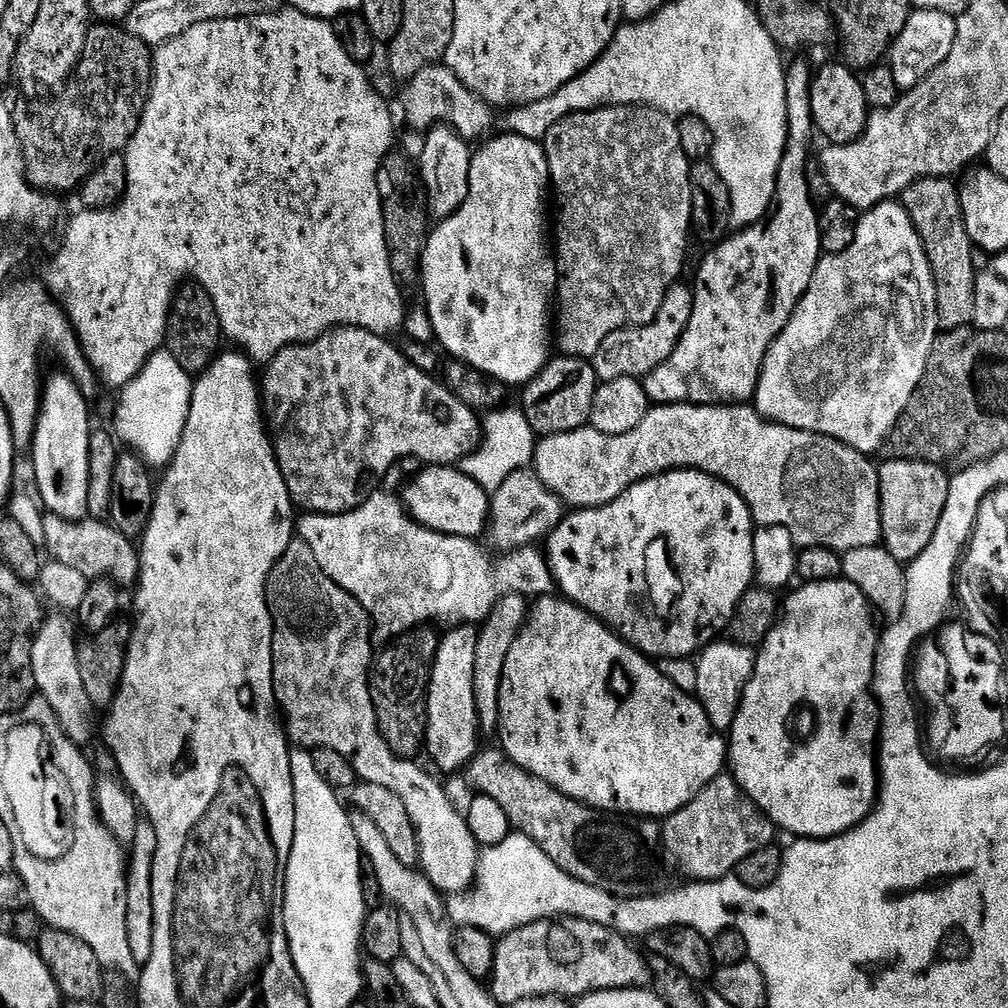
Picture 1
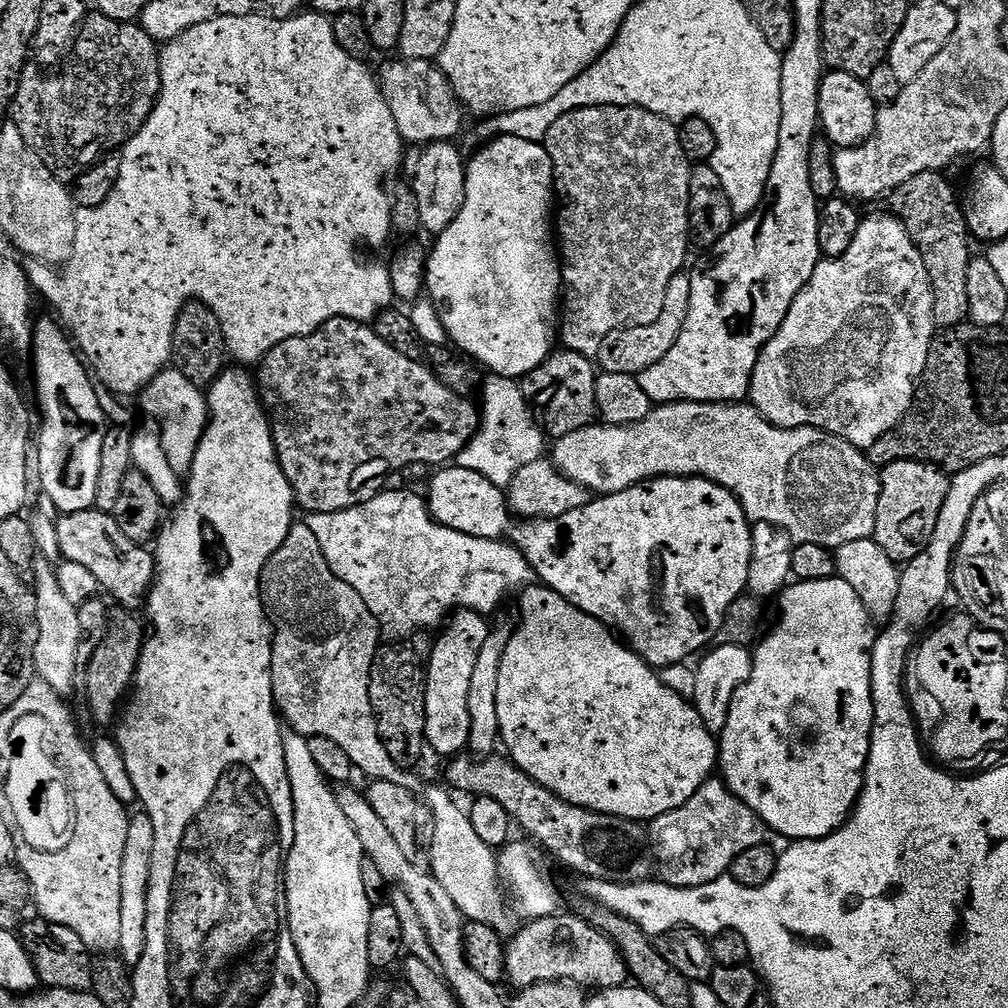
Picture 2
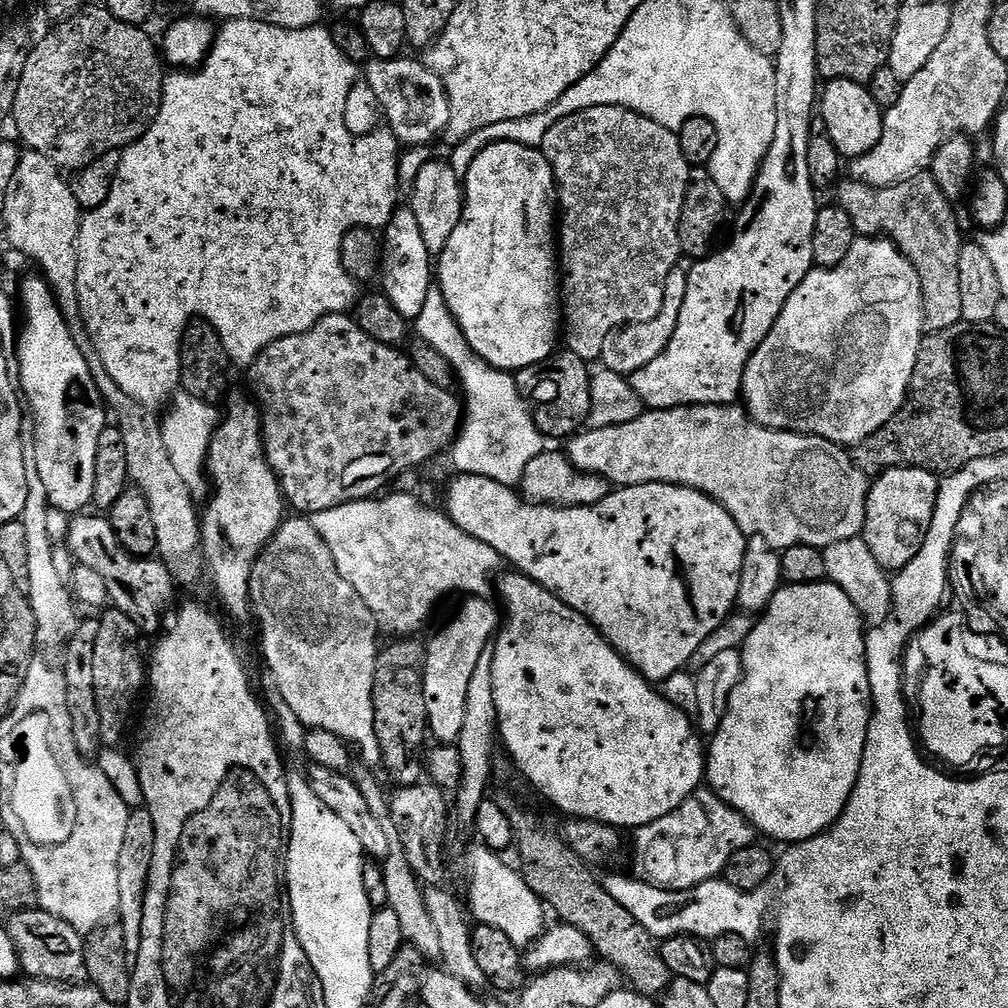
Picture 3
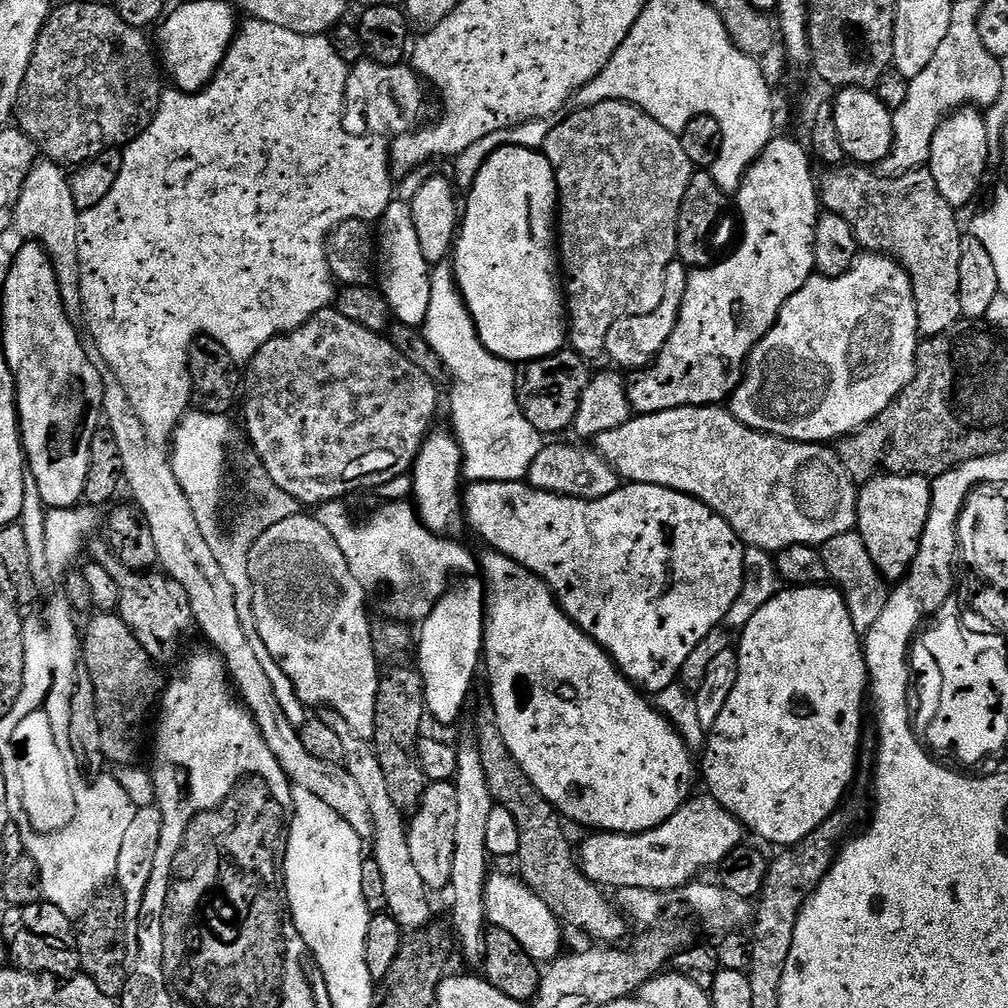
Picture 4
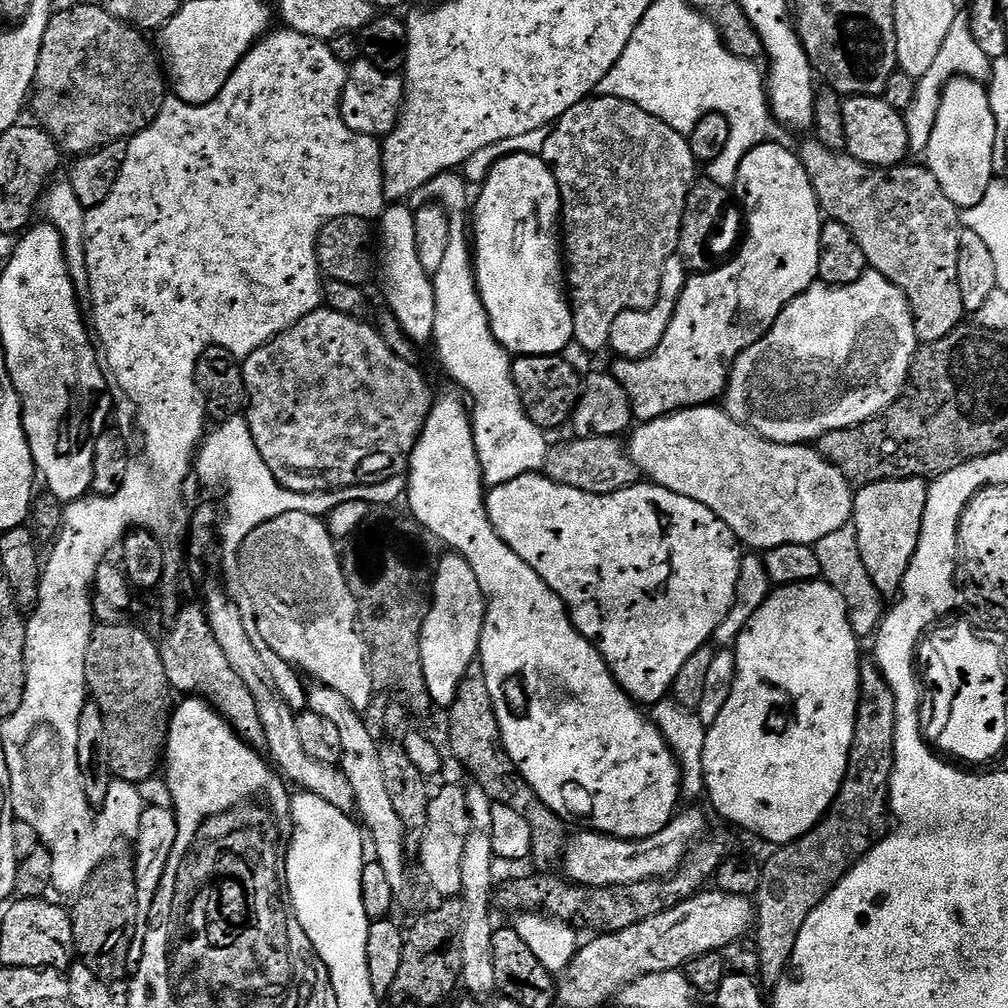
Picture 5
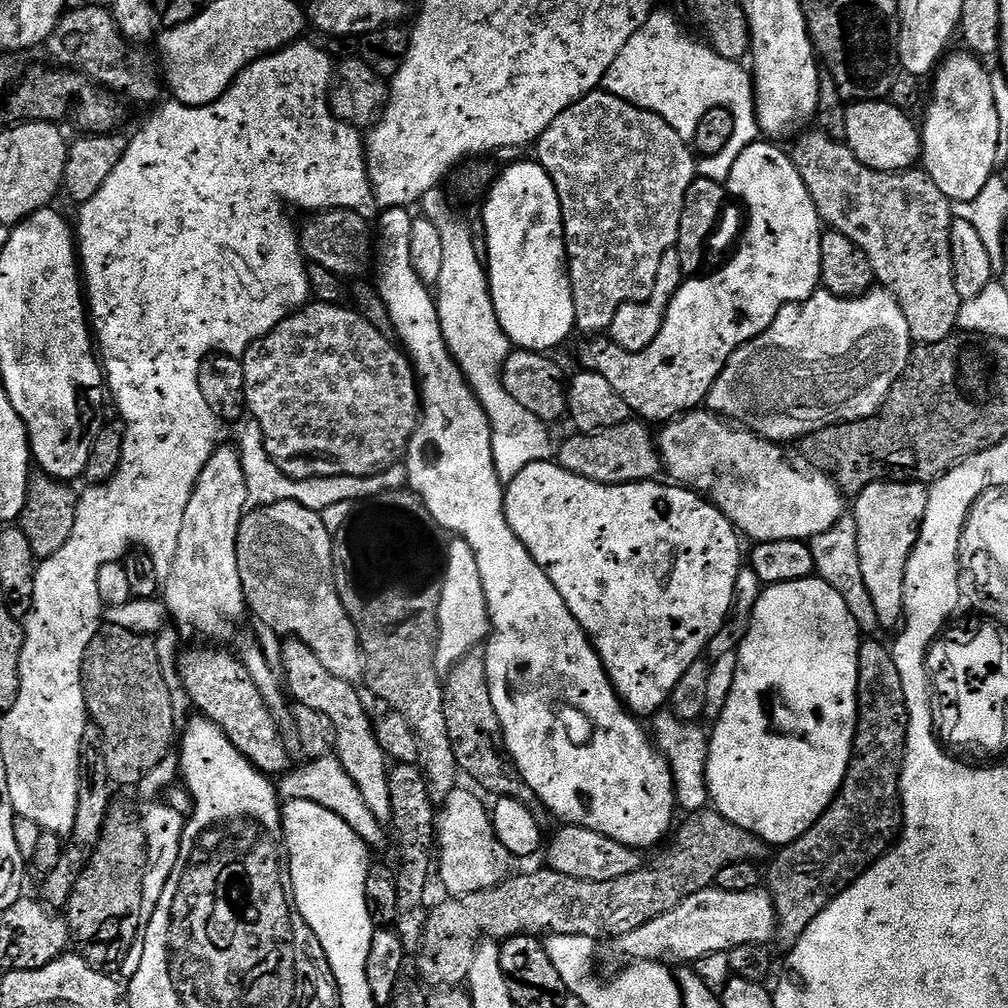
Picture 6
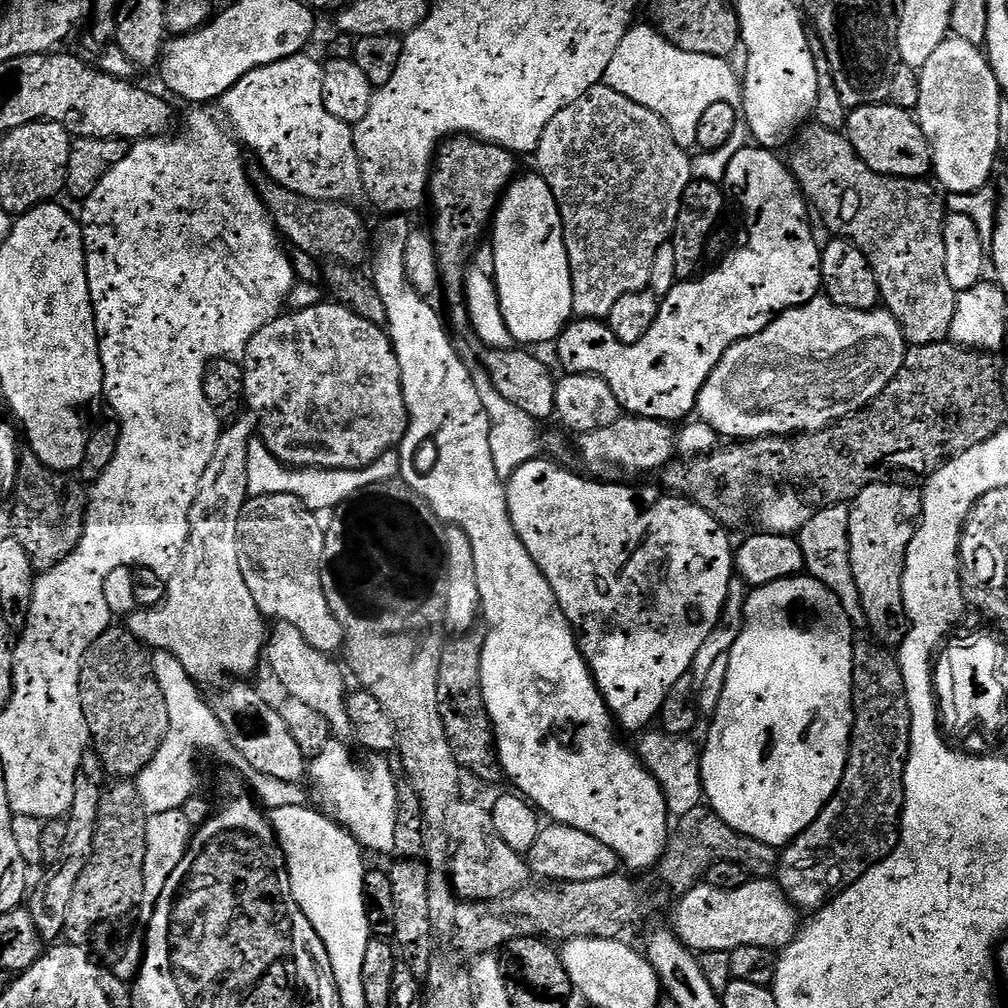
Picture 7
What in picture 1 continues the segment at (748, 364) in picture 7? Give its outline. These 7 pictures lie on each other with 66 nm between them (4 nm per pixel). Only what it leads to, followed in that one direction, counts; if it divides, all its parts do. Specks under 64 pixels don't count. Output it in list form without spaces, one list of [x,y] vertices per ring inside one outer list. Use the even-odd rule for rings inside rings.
[[[885,202],[878,204],[875,208],[865,211],[857,219],[854,242],[850,242],[850,246],[846,246],[846,250],[842,250],[833,256],[821,255],[818,266],[814,270],[814,278],[810,278],[810,286],[806,290],[806,294],[798,302],[790,322],[786,322],[782,334],[778,334],[778,338],[772,343],[766,358],[762,362],[762,370],[754,397],[754,407],[764,419],[771,420],[774,424],[829,436],[865,454],[879,453],[884,447],[885,440],[896,427],[898,418],[906,410],[914,390],[918,390],[918,386],[922,382],[922,374],[926,374],[926,366],[937,335],[936,283],[932,277],[931,264],[927,260],[923,243],[908,217],[908,212],[904,209],[903,203]]]

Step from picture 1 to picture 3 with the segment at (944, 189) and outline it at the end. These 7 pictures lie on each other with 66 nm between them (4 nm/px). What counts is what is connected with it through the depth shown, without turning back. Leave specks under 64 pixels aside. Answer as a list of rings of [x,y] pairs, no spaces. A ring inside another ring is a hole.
[[[921,174],[918,176],[911,176],[909,180],[903,180],[897,184],[890,185],[889,188],[875,188],[869,184],[863,184],[857,180],[848,178],[839,185],[838,193],[840,192],[840,200],[838,200],[838,207],[846,210],[846,214],[850,214],[850,222],[854,222],[857,233],[864,238],[887,238],[893,241],[900,253],[904,255],[908,261],[914,266],[914,270],[918,270],[918,278],[922,282],[922,298],[924,299],[924,326],[928,332],[941,332],[947,328],[953,328],[955,324],[962,321],[962,286],[958,282],[958,254],[960,253],[960,246],[962,237],[960,237],[960,224],[956,221],[956,212],[953,201],[948,199],[946,194],[942,194],[942,190],[938,186],[938,182],[930,174]]]

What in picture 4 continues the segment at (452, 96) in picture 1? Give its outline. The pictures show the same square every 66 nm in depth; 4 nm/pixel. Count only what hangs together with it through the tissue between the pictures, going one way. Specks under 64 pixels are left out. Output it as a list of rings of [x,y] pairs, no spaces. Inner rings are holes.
[[[362,59],[348,70],[344,95],[344,129],[355,136],[395,138],[417,131],[424,120],[425,81],[407,63],[386,66]]]

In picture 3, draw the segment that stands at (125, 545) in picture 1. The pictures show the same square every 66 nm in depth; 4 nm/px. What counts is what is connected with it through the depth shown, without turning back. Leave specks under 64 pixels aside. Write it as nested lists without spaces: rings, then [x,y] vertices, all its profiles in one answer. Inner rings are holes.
[[[76,514],[68,521],[66,545],[74,560],[82,566],[91,566],[106,581],[111,607],[132,619],[137,629],[159,633],[160,612],[167,610],[178,589],[178,581],[172,577],[172,571],[159,558],[130,554],[130,550],[118,542],[118,534],[114,534],[114,526],[107,515],[88,515]]]

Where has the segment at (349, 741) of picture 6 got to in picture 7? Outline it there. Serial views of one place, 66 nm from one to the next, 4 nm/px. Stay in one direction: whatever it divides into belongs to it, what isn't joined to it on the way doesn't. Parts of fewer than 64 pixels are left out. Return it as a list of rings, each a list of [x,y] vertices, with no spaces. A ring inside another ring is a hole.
[[[281,624],[271,625],[266,636],[266,668],[276,675],[276,680],[285,688],[288,696],[298,698],[298,702],[306,702],[306,706],[318,710],[326,722],[330,722],[335,739],[345,742],[354,736],[352,719],[348,713],[350,688],[344,685],[345,669],[335,664],[333,657],[327,652],[319,652],[296,626]]]

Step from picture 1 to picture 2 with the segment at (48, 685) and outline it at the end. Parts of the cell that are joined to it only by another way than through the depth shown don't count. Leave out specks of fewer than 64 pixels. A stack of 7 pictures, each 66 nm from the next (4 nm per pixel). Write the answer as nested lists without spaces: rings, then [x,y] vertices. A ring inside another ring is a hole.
[[[37,559],[32,567],[31,575],[36,576],[34,591],[36,593],[36,621],[38,622],[38,638],[34,646],[34,662],[36,676],[44,680],[60,696],[67,697],[68,691],[76,684],[76,659],[78,658],[78,606],[69,602],[58,587],[56,569],[50,561]]]

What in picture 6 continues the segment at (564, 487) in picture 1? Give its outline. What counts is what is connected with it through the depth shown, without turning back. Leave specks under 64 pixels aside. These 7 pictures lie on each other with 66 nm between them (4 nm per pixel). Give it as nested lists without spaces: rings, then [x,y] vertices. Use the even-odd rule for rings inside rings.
[[[693,410],[671,422],[665,423],[661,428],[664,429],[658,432],[658,447],[660,449],[660,462],[663,471],[665,473],[669,472],[673,476],[671,479],[677,485],[690,488],[692,491],[699,492],[707,497],[711,503],[715,504],[716,509],[736,527],[736,531],[741,537],[747,538],[749,536],[752,542],[762,544],[774,542],[775,540],[803,540],[808,542],[811,541],[812,537],[828,530],[834,522],[840,520],[841,516],[845,515],[846,508],[844,508],[844,503],[846,503],[846,497],[841,492],[840,487],[836,485],[835,479],[829,476],[827,472],[816,468],[799,455],[796,455],[797,457],[791,456],[784,449],[787,447],[781,446],[779,443],[765,440],[763,436],[757,436],[756,433],[747,431],[739,426],[733,426],[729,421],[717,416],[711,410]]]

